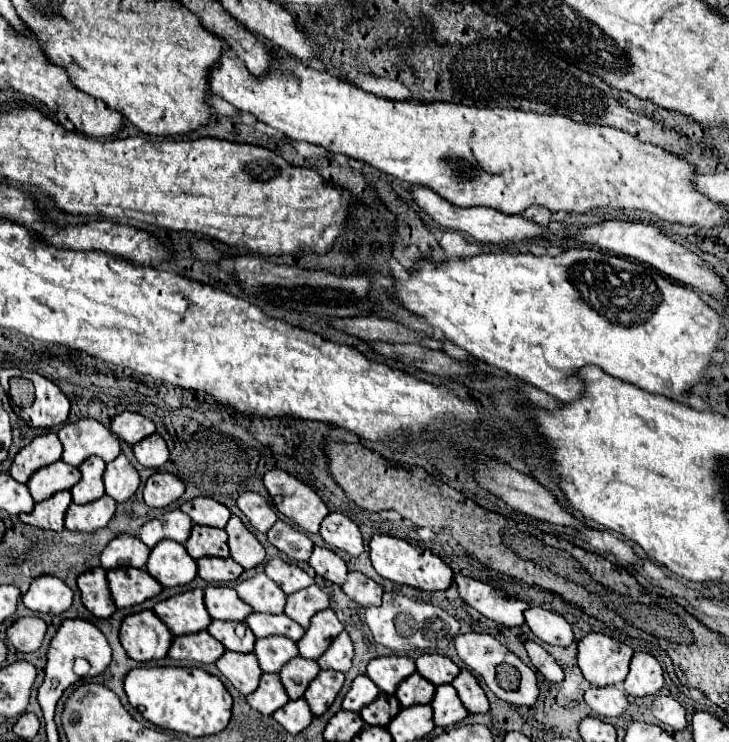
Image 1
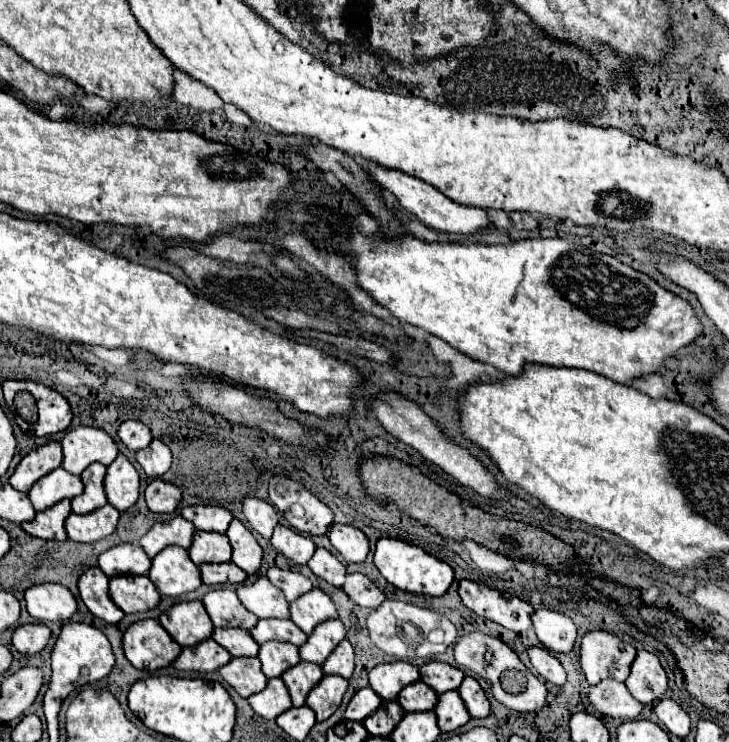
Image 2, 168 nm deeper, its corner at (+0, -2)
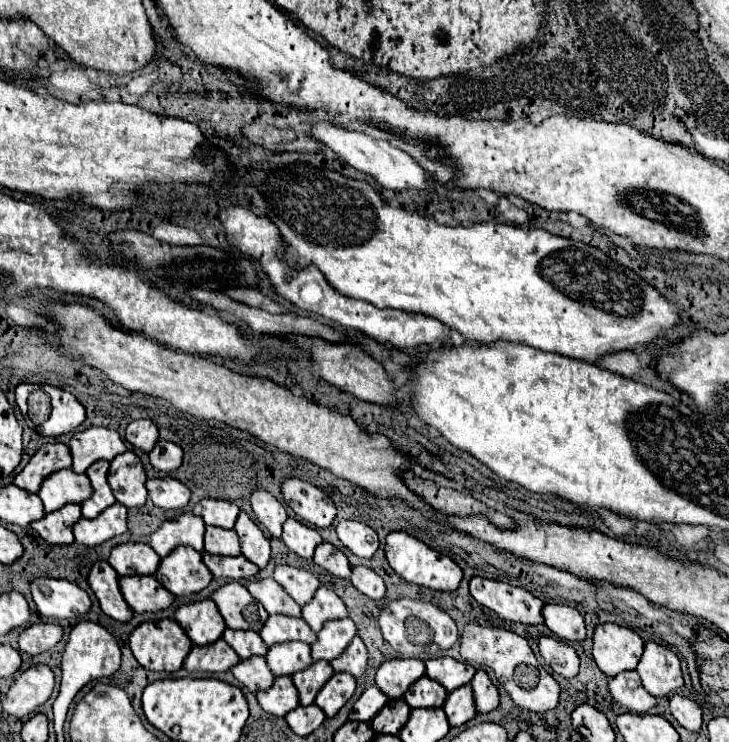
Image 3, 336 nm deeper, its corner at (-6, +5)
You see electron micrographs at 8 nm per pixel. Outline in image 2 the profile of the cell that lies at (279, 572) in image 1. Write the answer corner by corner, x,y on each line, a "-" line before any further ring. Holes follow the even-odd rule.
271,567
267,571
267,577
275,583
275,587
279,587
287,601
293,601
297,599
299,595
307,593
313,589
313,583
299,571
293,571
293,569
279,569
279,567

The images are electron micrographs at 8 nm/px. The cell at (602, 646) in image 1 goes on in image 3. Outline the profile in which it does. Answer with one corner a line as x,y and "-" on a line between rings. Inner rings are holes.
599,624
595,628
593,658
609,678
625,670
635,670
641,654
643,640
635,630
617,624

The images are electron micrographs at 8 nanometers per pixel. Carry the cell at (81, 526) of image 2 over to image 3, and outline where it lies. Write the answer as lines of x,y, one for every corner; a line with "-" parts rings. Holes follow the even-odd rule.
119,502
103,510
95,520
81,518
73,526
75,542
85,546
99,546
125,532
127,532
127,508
121,506

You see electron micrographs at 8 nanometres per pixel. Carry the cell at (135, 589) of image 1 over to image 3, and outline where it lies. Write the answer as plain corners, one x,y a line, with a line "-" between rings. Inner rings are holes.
121,576
121,592
133,612
159,612
173,604
175,596
165,590
155,576

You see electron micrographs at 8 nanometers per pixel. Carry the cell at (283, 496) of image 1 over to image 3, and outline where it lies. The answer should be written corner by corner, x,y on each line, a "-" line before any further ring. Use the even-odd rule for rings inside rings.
291,478
283,482
281,490
283,490
285,502
301,520
313,524
315,528
331,526
335,518
335,504
321,488
305,480

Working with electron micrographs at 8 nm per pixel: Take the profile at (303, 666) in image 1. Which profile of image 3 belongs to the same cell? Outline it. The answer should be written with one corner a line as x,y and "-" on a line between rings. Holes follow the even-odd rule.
319,660
313,662
307,670
301,670
297,674
293,674
293,684
299,690
299,698
301,698
301,706
309,706
315,702
317,692
323,688
323,684
333,676
333,668
329,662

